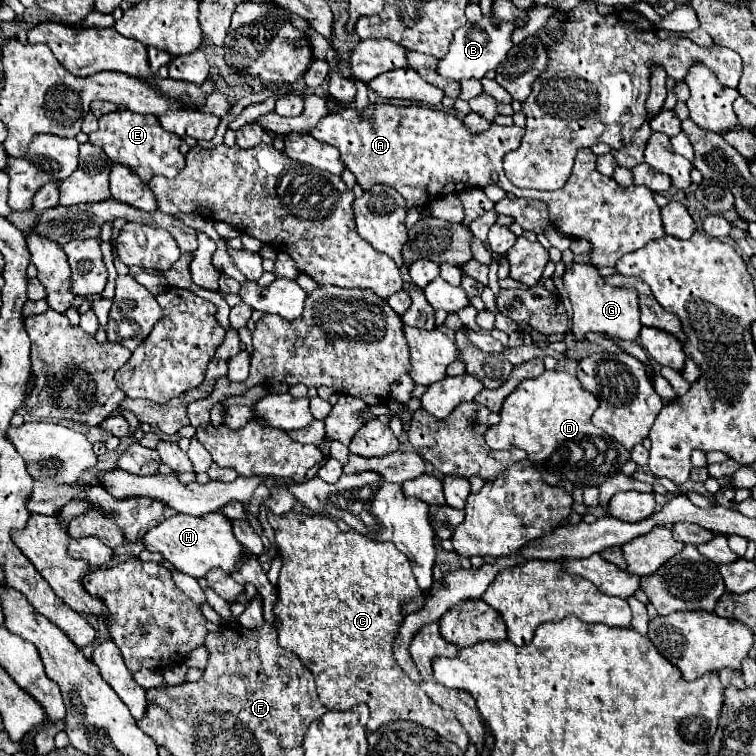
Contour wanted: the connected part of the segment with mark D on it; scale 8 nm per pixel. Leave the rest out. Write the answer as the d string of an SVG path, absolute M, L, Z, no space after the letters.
M544 371L536 379L524 379L506 397L500 423L492 425L484 439L490 449L524 449L548 485L560 485L566 491L600 485L606 477L622 469L630 453L592 425L590 417L596 409L596 397L582 389L574 375L566 371Z

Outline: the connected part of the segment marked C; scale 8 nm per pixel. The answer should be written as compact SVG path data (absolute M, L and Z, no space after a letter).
M268 511L268 521L276 533L276 545L284 557L278 579L280 599L274 607L276 615L280 617L278 643L280 647L296 653L300 661L304 661L304 665L312 671L320 701L328 709L338 711L366 703L370 707L370 731L376 731L378 727L392 721L412 721L440 733L440 737L456 743L462 751L466 751L470 745L468 733L464 733L464 727L454 717L454 713L444 711L426 693L422 693L418 685L412 683L396 665L392 653L396 633L404 621L402 605L408 601L426 601L430 597L430 591L422 591L416 585L408 557L388 541L380 543L356 531L338 531L336 523L326 517L304 515L296 511L274 515Z

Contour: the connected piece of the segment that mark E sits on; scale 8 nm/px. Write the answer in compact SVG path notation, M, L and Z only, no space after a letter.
M118 109L114 113L106 113L100 119L100 129L90 133L90 143L104 149L104 153L112 161L120 161L138 173L138 177L148 183L156 175L176 177L184 169L184 155L180 153L182 139L174 133L166 133L156 115L132 113L128 109Z

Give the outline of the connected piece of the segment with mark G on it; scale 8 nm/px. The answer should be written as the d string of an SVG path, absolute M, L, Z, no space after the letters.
M574 263L570 271L564 273L564 287L572 303L572 335L580 341L586 339L586 333L600 333L612 339L638 341L640 339L640 307L636 289L616 289L604 283L594 265Z

